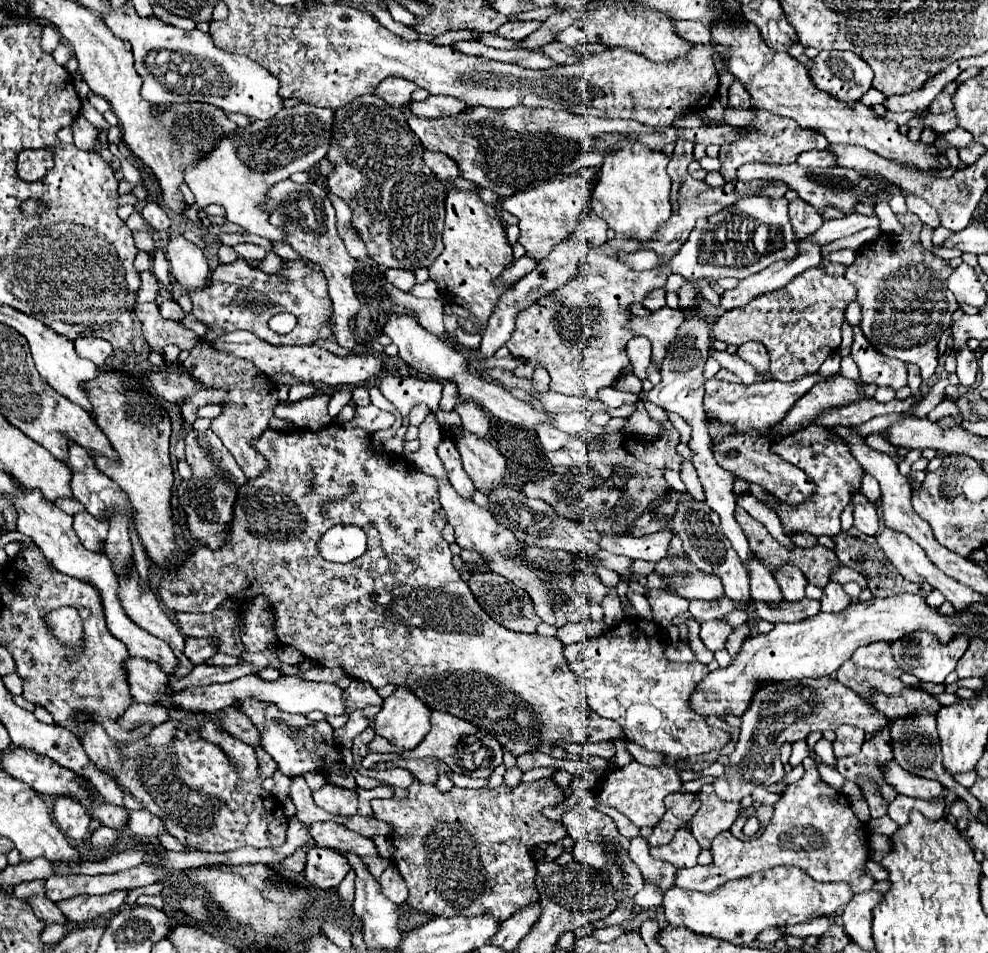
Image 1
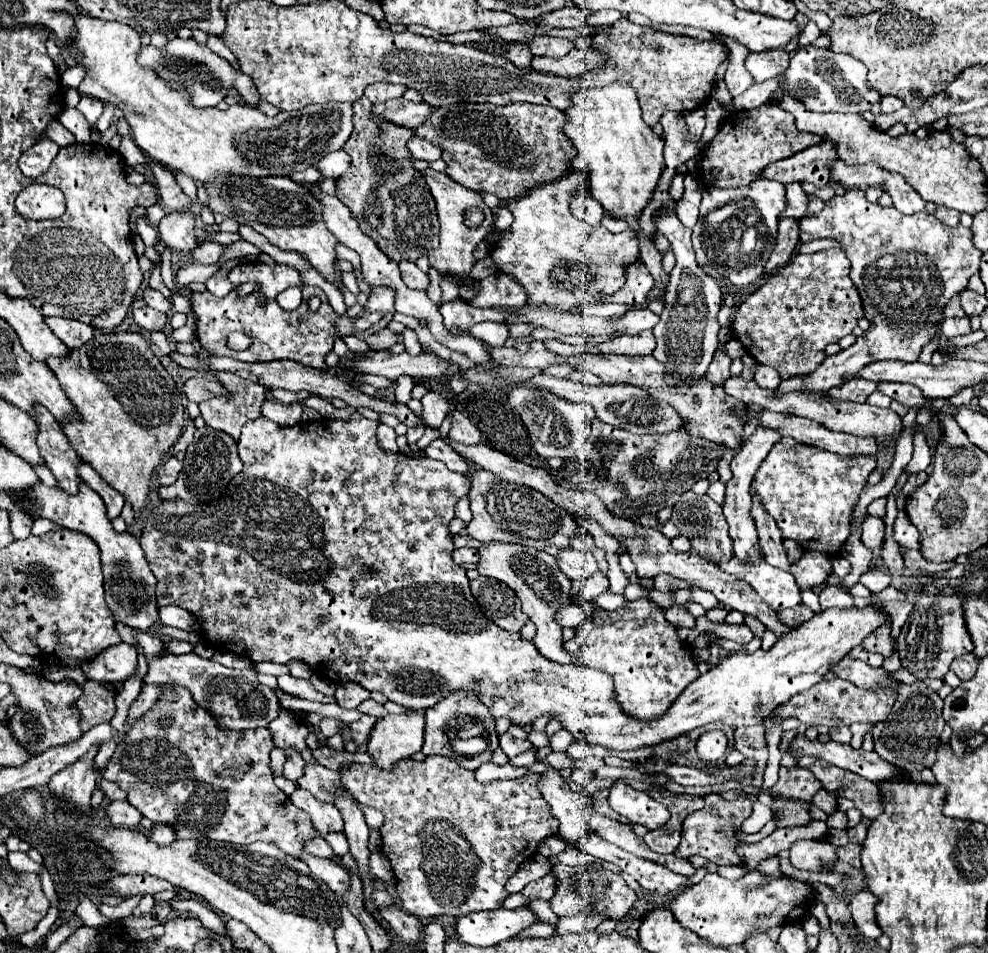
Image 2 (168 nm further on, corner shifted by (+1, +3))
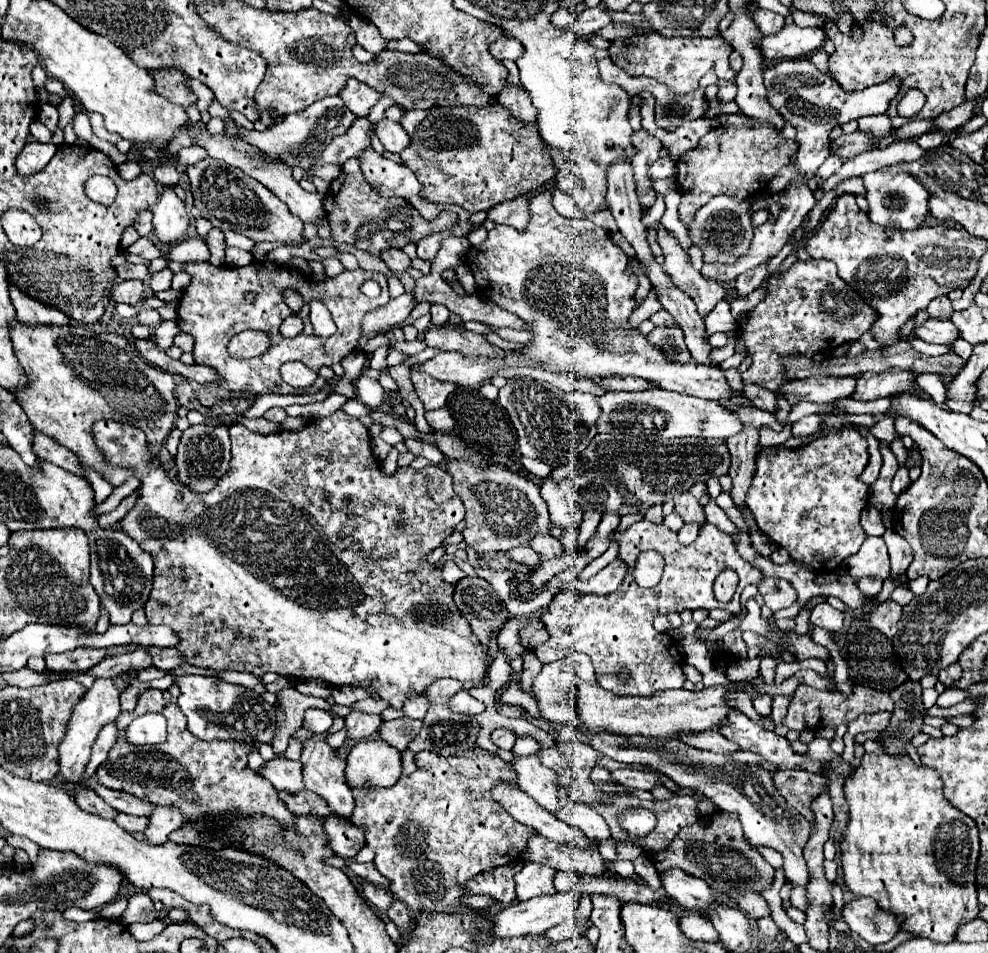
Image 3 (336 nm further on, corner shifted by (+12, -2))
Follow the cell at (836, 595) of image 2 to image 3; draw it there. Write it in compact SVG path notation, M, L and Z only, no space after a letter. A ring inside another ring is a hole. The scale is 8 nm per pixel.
M822 602L822 604L814 606L814 610L810 614L810 622L828 632L838 632L844 624L844 612L832 608L828 602Z

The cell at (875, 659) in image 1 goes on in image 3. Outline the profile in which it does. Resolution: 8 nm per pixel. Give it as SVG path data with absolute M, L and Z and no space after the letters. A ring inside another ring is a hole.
M886 600L880 606L876 606L872 612L868 612L866 620L872 626L876 626L876 630L880 630L882 634L888 634L888 638L892 638L898 632L896 624L898 624L900 616L902 616L902 606L896 604L894 600Z

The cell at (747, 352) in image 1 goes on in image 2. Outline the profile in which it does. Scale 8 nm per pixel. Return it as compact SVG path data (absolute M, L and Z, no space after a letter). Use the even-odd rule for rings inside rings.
M757 363L757 371L755 371L755 377L753 377L763 389L775 389L779 383L781 383L781 377L775 369L771 367L765 367L761 363Z

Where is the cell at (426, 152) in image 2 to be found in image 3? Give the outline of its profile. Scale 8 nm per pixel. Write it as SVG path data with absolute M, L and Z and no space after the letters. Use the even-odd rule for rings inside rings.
M382 118L382 120L376 124L376 134L378 134L378 138L382 140L384 148L386 148L388 152L394 152L394 154L402 152L402 150L410 144L410 138L408 138L406 130L404 130L398 122L392 122L392 120L388 120L388 118Z

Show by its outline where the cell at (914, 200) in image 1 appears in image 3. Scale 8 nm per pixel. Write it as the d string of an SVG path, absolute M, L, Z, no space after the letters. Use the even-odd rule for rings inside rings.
M888 168L888 170L878 170L864 174L864 188L866 188L866 198L870 200L868 214L874 214L876 220L870 220L872 224L878 224L882 228L898 228L898 230L916 230L926 224L926 216L930 214L930 194L928 190L910 174L904 172L902 168Z

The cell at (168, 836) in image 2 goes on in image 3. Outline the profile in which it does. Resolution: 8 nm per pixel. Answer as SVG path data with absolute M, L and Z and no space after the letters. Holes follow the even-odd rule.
M156 806L150 816L150 828L144 830L144 836L152 844L162 844L168 840L168 834L184 824L184 818L174 806Z

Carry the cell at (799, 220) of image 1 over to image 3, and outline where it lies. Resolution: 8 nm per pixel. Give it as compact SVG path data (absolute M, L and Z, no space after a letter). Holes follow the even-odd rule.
M766 264L758 266L756 270L748 270L748 272L740 274L740 278L736 278L736 282L734 282L736 296L738 298L740 296L748 296L750 292L754 292L762 284L764 278L766 278Z

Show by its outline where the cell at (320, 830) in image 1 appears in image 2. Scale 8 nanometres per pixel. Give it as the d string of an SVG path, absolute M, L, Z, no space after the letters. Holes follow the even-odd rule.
M299 787L291 793L289 799L291 799L291 803L295 807L303 809L309 815L315 831L321 837L327 835L327 833L341 833L343 817L341 817L341 813L339 813L339 809L335 805L315 801L315 797L311 797L311 793L307 793L305 789L299 789Z

